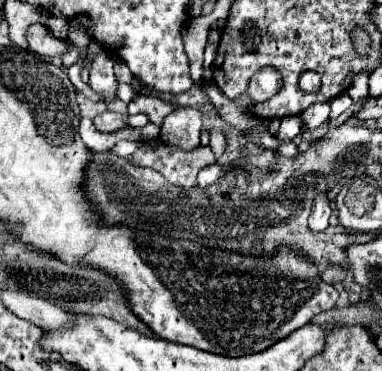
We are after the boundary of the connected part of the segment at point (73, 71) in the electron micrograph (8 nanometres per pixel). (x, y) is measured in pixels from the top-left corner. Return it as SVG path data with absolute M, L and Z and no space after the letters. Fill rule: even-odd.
M77 62L69 67L67 70L69 79L75 86L76 90L84 94L88 99L95 102L102 101L103 97L101 94L95 93L88 84L81 81L80 73L83 66L85 66L85 62Z

